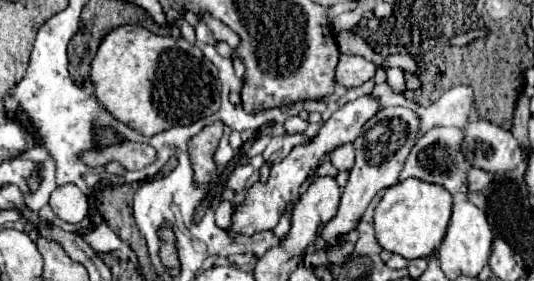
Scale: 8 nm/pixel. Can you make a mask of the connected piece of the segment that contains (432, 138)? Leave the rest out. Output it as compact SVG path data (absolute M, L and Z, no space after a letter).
M432 128L426 134L422 134L416 144L412 146L412 152L408 154L406 160L406 172L400 172L400 180L406 178L418 178L428 184L440 184L444 186L452 196L464 194L468 196L468 170L472 164L464 160L464 154L460 152L460 144L464 140L464 130L462 128Z

